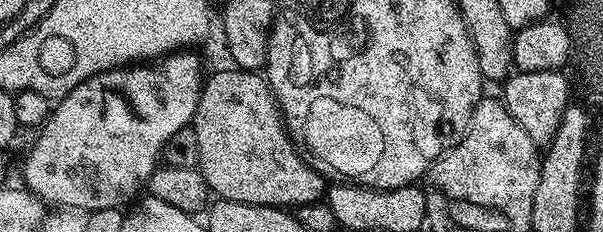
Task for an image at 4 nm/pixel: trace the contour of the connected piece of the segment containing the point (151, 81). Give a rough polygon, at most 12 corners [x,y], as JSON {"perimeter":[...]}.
{"perimeter":[[195,52],[54,103],[23,166],[43,203],[138,199],[192,125]]}

